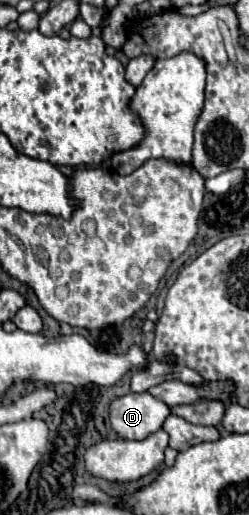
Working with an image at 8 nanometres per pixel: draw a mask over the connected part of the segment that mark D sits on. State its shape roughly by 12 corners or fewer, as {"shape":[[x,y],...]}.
{"shape":[[128,393],[110,405],[120,439],[146,439],[170,407],[148,393]]}

